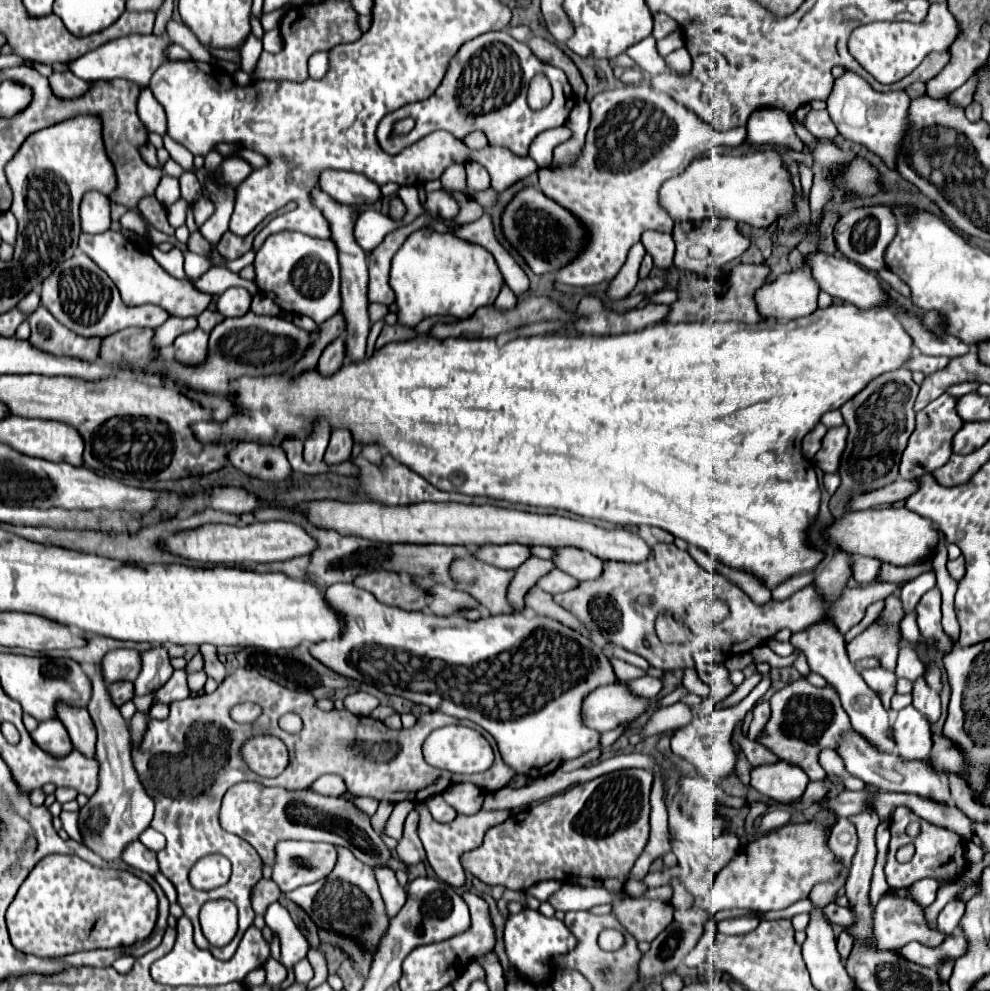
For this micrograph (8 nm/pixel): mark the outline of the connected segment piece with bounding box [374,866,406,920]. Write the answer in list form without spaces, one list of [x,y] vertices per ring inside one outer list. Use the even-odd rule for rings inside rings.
[[[376,866],[374,872],[376,872],[376,880],[380,884],[380,892],[382,892],[382,898],[384,898],[384,904],[386,904],[386,914],[388,914],[388,920],[390,920],[404,906],[406,892],[398,884],[392,868],[388,868],[388,866]]]

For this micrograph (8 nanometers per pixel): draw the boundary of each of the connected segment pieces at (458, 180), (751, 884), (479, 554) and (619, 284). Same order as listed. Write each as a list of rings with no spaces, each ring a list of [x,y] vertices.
[[[454,164],[450,168],[444,170],[444,174],[440,176],[440,182],[444,188],[448,190],[458,190],[458,192],[466,192],[466,170],[462,164]]]
[[[822,808],[816,822],[786,824],[780,830],[750,842],[744,850],[740,848],[734,860],[716,876],[712,892],[704,900],[704,908],[710,914],[732,908],[746,908],[754,912],[782,910],[802,898],[808,898],[814,884],[832,880],[840,870],[840,862],[836,862],[824,838],[826,812],[828,808]]]
[[[500,544],[500,546],[478,546],[472,548],[472,556],[496,568],[516,570],[526,558],[530,558],[530,548],[522,544]]]
[[[640,242],[630,248],[628,258],[626,258],[624,266],[620,268],[620,274],[616,276],[616,280],[610,282],[610,286],[606,290],[606,296],[610,300],[626,298],[634,290],[634,286],[638,282],[638,268],[640,268],[640,262],[642,262],[644,254],[646,254],[646,250],[644,250],[644,246]]]

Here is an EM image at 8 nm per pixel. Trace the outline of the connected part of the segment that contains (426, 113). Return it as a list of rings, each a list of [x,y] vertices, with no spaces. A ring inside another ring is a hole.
[[[504,30],[486,32],[474,38],[472,42],[466,42],[458,50],[458,54],[450,62],[450,68],[440,88],[428,100],[406,104],[400,110],[388,112],[376,128],[376,138],[384,152],[398,154],[406,146],[418,142],[420,138],[436,130],[446,130],[460,140],[474,130],[482,130],[488,136],[490,144],[500,144],[510,148],[518,156],[526,156],[532,140],[540,132],[566,124],[574,104],[576,100],[572,98],[572,88],[560,68],[540,62],[540,58],[532,54],[528,44],[514,40]],[[536,74],[544,74],[552,86],[552,100],[546,108],[540,110],[532,110],[526,102],[528,84]],[[402,118],[414,118],[416,126],[406,136],[394,136],[390,132],[392,124]]]

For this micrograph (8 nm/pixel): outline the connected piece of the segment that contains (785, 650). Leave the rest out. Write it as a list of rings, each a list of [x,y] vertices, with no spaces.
[[[770,639],[768,642],[768,647],[777,655],[781,657],[787,657],[791,655],[795,648],[790,644],[790,642],[779,642],[774,641],[774,639]]]

